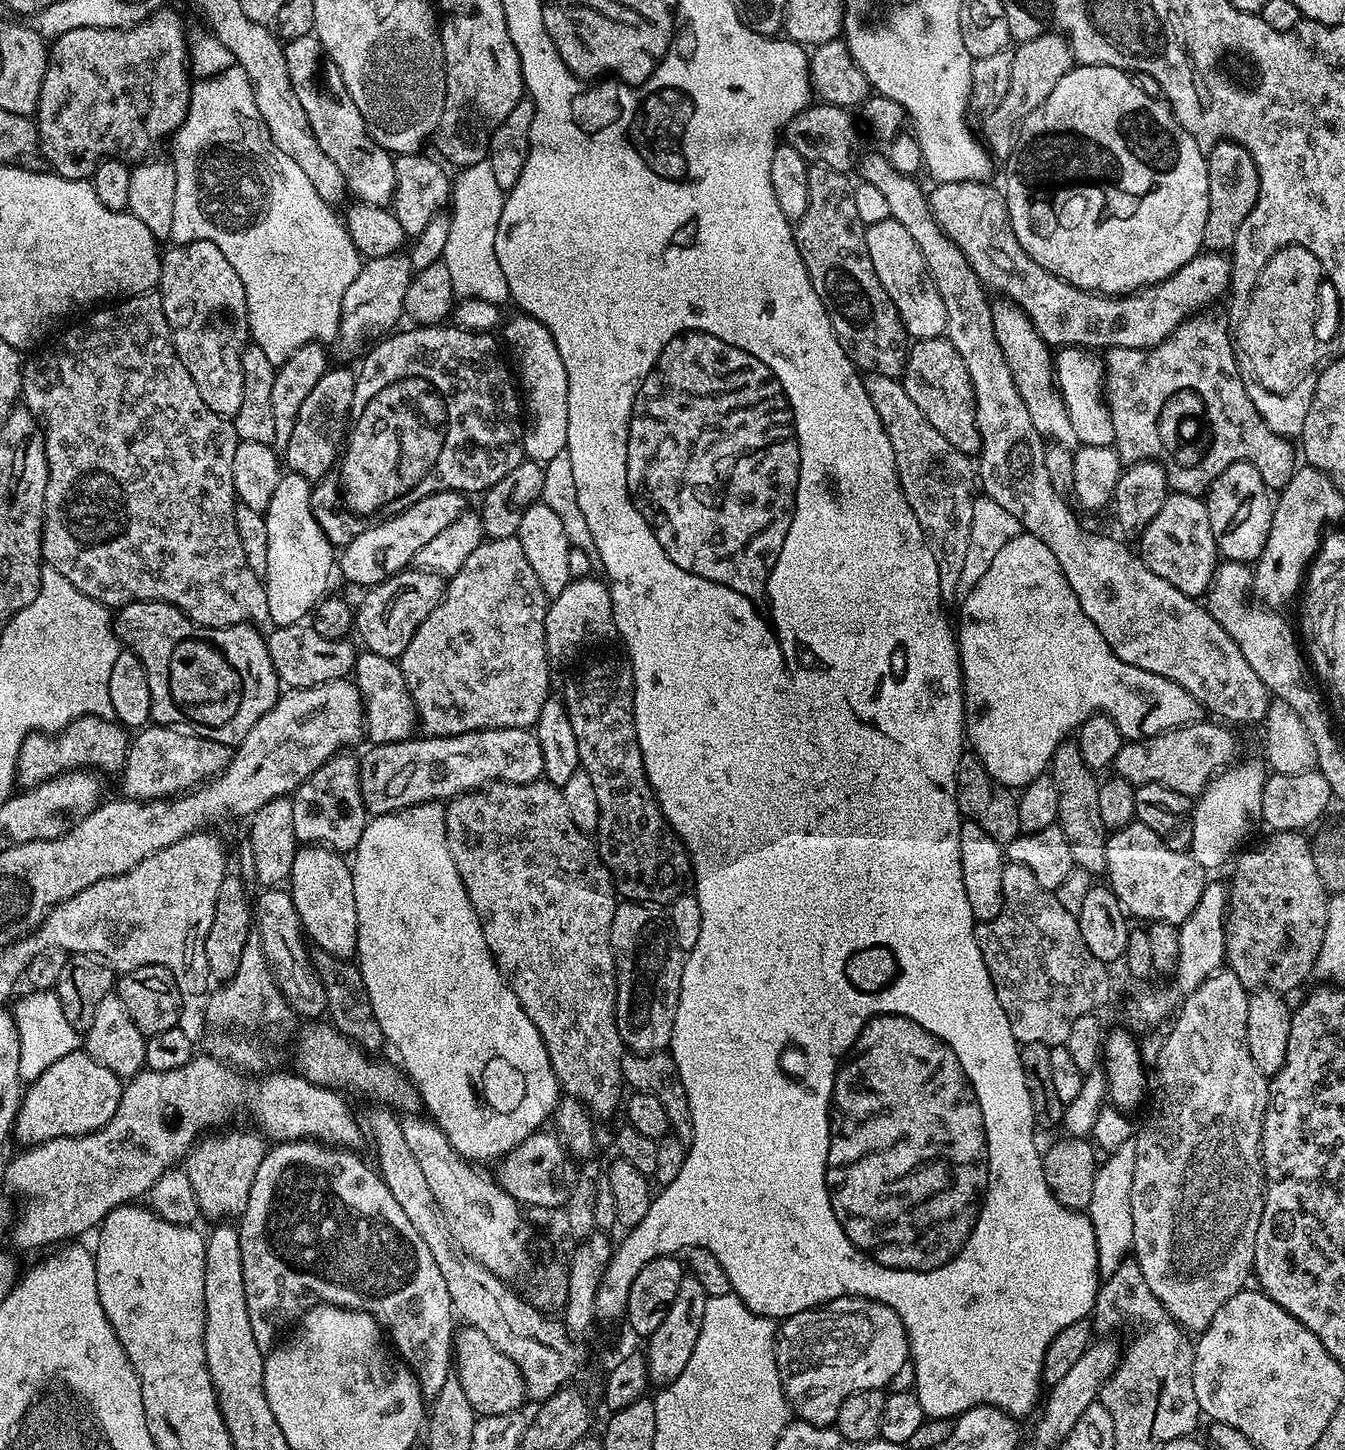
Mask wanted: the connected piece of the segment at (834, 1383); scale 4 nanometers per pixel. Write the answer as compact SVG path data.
M838 1296L828 1304L787 1317L778 1328L776 1365L780 1381L791 1411L807 1424L835 1425L838 1409L850 1394L871 1388L883 1389L909 1360L908 1332L902 1326L902 1318L894 1314L891 1304L861 1296Z

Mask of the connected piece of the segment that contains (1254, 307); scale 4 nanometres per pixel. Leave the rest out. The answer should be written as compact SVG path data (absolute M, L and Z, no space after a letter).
M1288 244L1275 252L1263 267L1259 282L1246 302L1246 312L1236 329L1235 341L1239 353L1248 360L1255 378L1265 391L1273 394L1290 392L1302 378L1307 377L1318 358L1320 343L1315 338L1317 296L1325 270L1320 259L1312 251L1297 244Z

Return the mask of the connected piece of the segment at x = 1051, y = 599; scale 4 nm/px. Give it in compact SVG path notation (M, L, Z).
M1027 534L1010 538L1002 550L995 555L990 570L986 571L986 574L979 579L978 584L962 597L959 603L960 628L958 624L955 634L960 649L966 740L971 751L982 762L982 766L986 766L988 773L999 784L1004 784L1007 788L1023 790L1027 784L1034 782L1034 778L1045 775L1049 771L1052 756L1059 744L1065 743L1066 737L1075 733L1080 724L1086 722L1086 718L1091 716L1097 714L1109 716L1114 722L1114 726L1118 726L1118 730L1125 741L1130 741L1156 736L1165 728L1191 724L1201 715L1200 703L1189 692L1182 690L1182 686L1178 686L1178 682L1170 682L1158 674L1150 674L1150 670L1138 670L1138 666L1130 666L1126 662L1122 662L1122 658L1118 658L1114 654L1114 650L1110 650L1106 638L1102 638L1102 634L1098 634L1098 626L1094 626L1094 622L1090 622L1090 618L1086 618L1074 590L1070 590L1070 582L1066 582L1066 574L1062 574L1062 566L1058 566L1058 558L1054 558L1054 554L1050 554L1050 549L1044 543L1038 542L1038 538Z

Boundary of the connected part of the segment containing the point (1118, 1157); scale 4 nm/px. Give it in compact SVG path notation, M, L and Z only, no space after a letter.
M1130 1139L1118 1149L1114 1149L1107 1157L1108 1161L1101 1163L1096 1170L1094 1178L1094 1194L1090 1198L1086 1214L1092 1220L1094 1226L1094 1238L1098 1246L1098 1270L1101 1277L1114 1274L1122 1266L1122 1262L1129 1259L1132 1251L1132 1239L1134 1238L1134 1218L1130 1214L1130 1182L1134 1182L1134 1158L1136 1157L1135 1139Z

